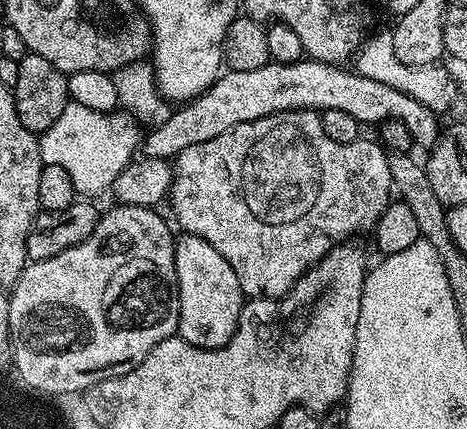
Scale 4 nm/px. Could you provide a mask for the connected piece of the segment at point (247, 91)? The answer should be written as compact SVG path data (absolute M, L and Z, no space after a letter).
M313 59L296 63L271 61L269 65L256 67L256 71L231 69L223 72L214 86L205 89L194 100L179 104L164 123L153 126L147 132L150 134L141 138L140 153L144 157L173 159L180 155L180 151L196 147L196 143L208 143L208 139L216 139L216 135L224 135L224 131L232 131L232 127L240 127L240 123L252 123L252 119L264 119L268 115L291 113L297 109L344 111L366 127L396 119L408 127L408 133L418 147L433 147L440 132L439 114L412 99L412 95L404 95L404 91L396 91L396 87L368 79L353 68Z

